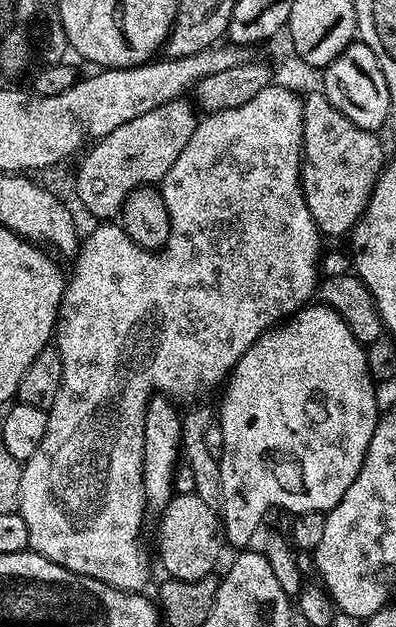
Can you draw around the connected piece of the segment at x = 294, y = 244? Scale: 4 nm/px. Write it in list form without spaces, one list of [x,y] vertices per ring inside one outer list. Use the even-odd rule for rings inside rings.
[[[274,82],[267,85],[263,90],[259,90],[259,94],[255,94],[255,98],[251,98],[251,102],[247,102],[243,106],[235,106],[235,110],[223,110],[222,112],[208,113],[204,118],[198,119],[195,134],[191,134],[191,142],[187,142],[187,146],[183,146],[183,154],[179,154],[179,158],[175,158],[175,166],[171,166],[171,170],[167,170],[164,180],[159,185],[159,191],[162,194],[163,202],[166,203],[167,214],[170,216],[170,236],[166,240],[166,244],[158,251],[145,249],[138,246],[128,237],[125,229],[117,222],[101,222],[96,226],[97,229],[90,234],[89,237],[80,241],[77,255],[72,261],[73,273],[70,271],[67,276],[65,286],[65,297],[61,300],[60,319],[57,321],[55,329],[55,347],[57,353],[61,355],[63,362],[63,374],[61,375],[61,389],[55,398],[55,402],[48,408],[49,421],[47,422],[47,434],[43,436],[43,442],[39,442],[39,450],[35,450],[35,454],[31,459],[24,461],[21,469],[21,498],[19,501],[19,511],[23,522],[27,522],[27,534],[29,535],[29,547],[32,551],[43,554],[43,558],[47,558],[51,562],[55,562],[59,566],[63,566],[67,570],[71,570],[77,576],[86,576],[87,578],[95,578],[99,582],[103,582],[112,588],[118,588],[124,592],[141,592],[149,584],[149,556],[151,560],[151,552],[145,549],[145,544],[141,541],[141,527],[145,524],[145,512],[147,513],[147,501],[145,498],[145,490],[143,487],[143,477],[141,475],[141,463],[143,462],[143,450],[145,449],[145,410],[149,402],[149,397],[157,394],[164,394],[174,401],[180,402],[188,396],[193,396],[200,390],[201,384],[205,388],[213,388],[222,383],[232,372],[233,368],[239,362],[239,358],[243,358],[243,354],[247,354],[247,350],[260,336],[271,327],[274,327],[286,318],[293,315],[300,308],[306,307],[314,299],[315,293],[319,288],[319,261],[323,255],[321,243],[323,237],[317,231],[315,222],[311,218],[311,210],[307,210],[307,202],[303,198],[303,190],[301,189],[301,147],[303,146],[303,106],[301,105],[302,97],[296,96],[289,88],[284,88],[280,82]]]

